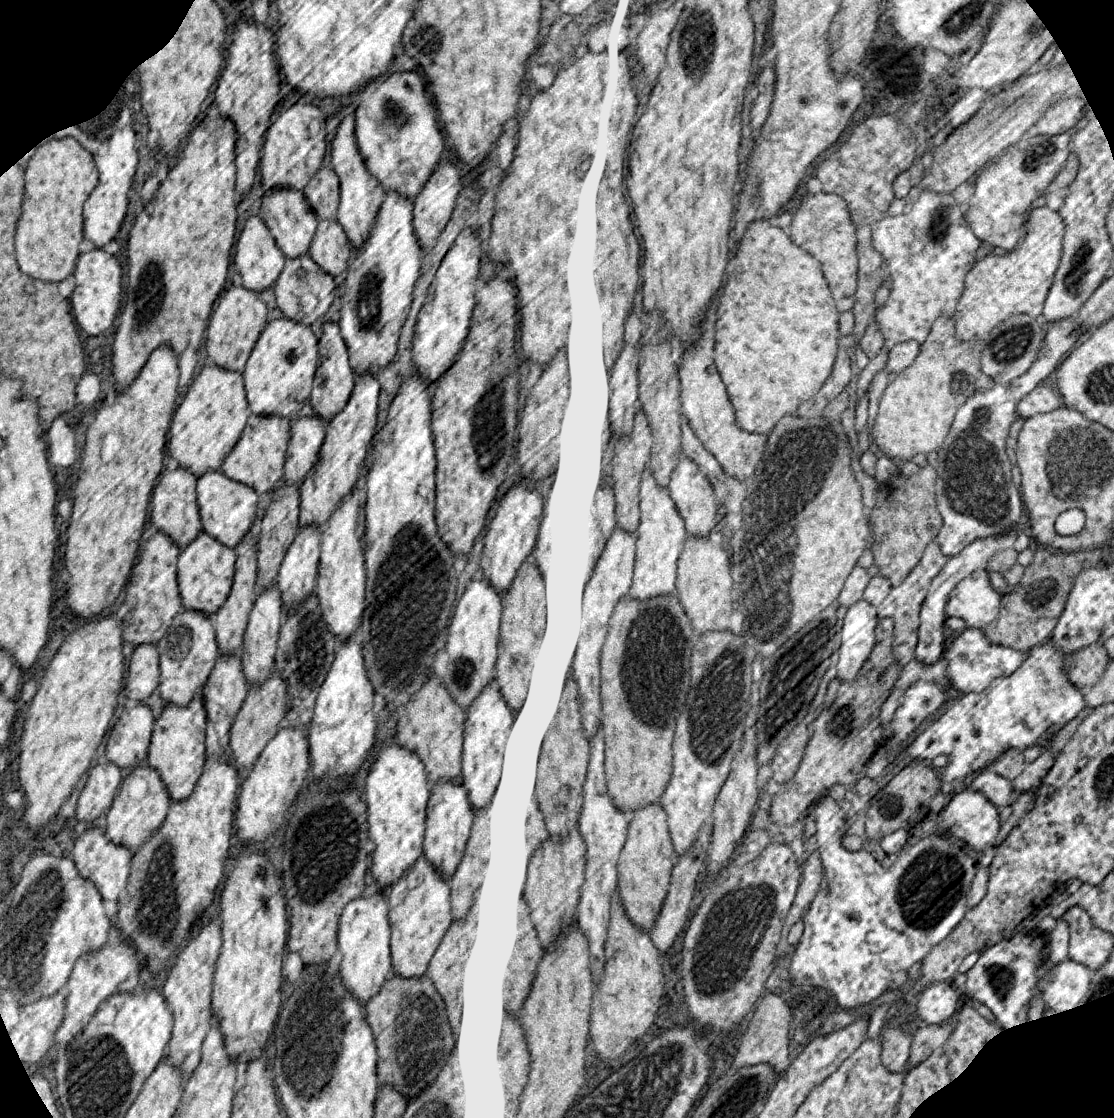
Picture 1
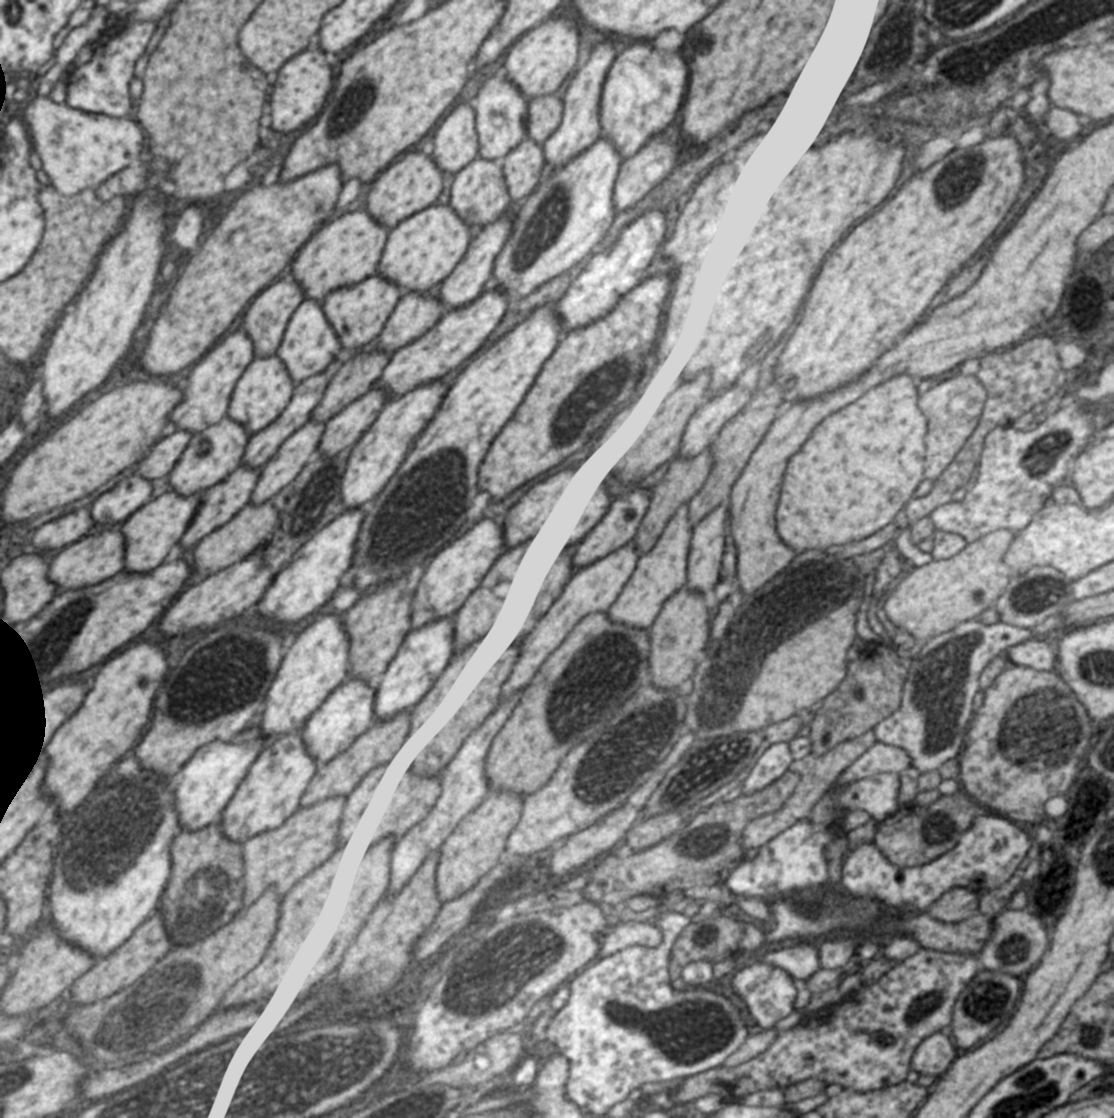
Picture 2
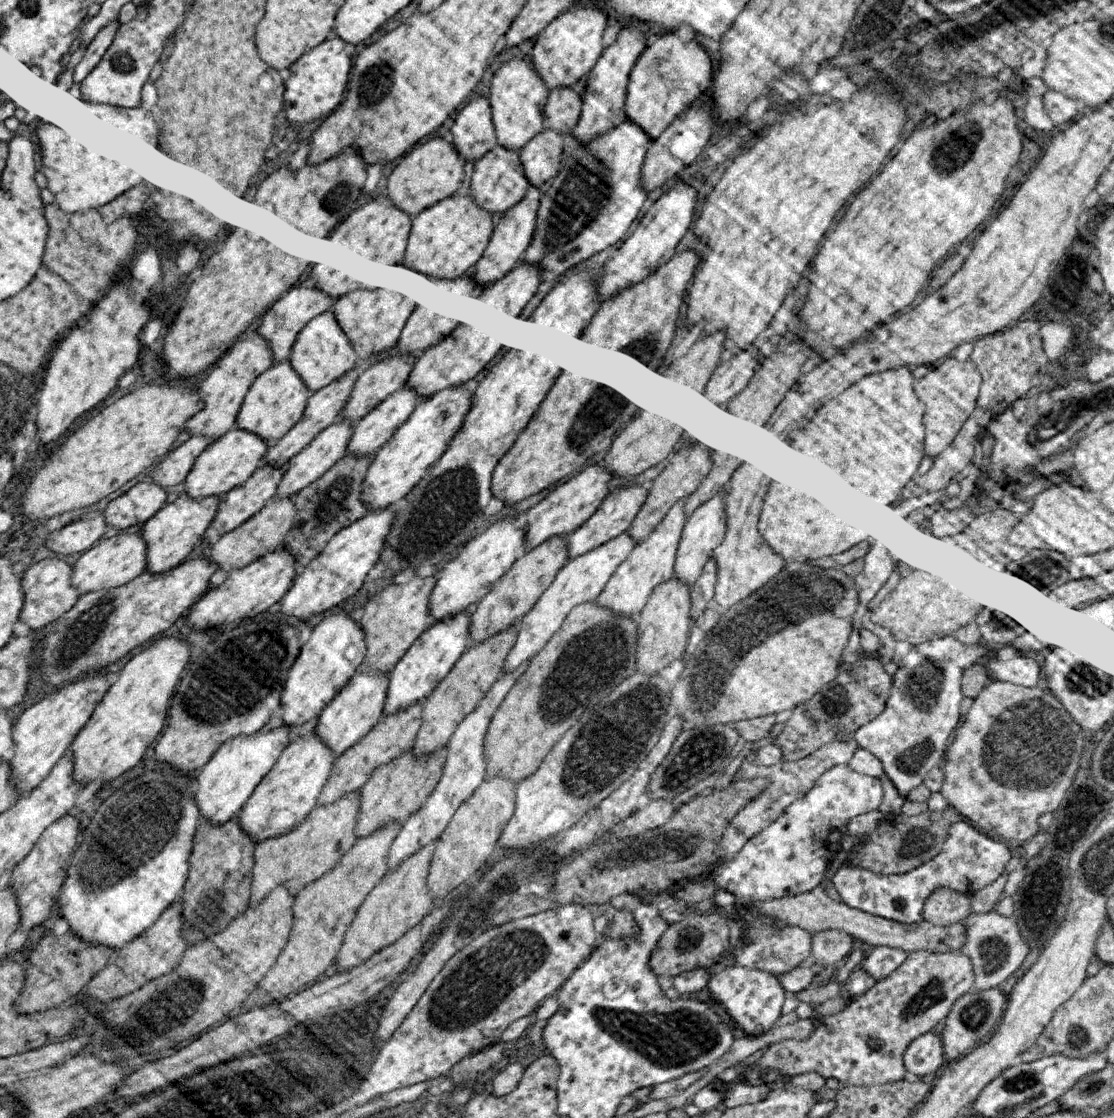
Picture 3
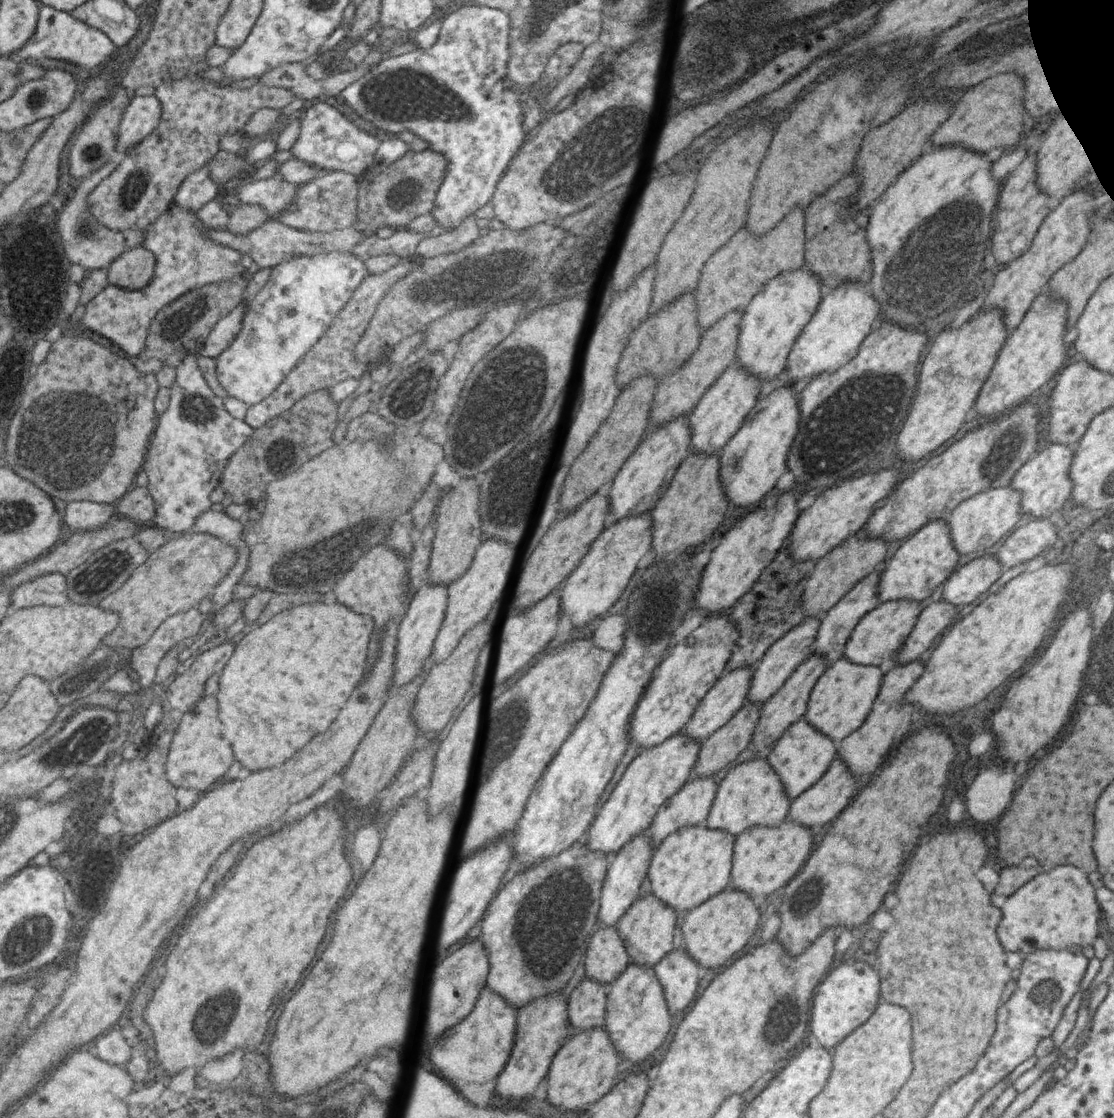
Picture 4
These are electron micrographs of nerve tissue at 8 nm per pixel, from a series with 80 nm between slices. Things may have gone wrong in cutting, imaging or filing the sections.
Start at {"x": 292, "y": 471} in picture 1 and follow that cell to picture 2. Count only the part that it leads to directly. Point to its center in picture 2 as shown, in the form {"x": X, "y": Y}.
{"x": 413, "y": 316}

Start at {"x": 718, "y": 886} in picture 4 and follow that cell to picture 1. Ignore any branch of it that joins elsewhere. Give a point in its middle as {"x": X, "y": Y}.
{"x": 278, "y": 380}

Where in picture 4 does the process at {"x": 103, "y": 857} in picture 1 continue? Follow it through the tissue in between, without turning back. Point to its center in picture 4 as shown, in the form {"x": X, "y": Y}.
{"x": 1042, "y": 479}

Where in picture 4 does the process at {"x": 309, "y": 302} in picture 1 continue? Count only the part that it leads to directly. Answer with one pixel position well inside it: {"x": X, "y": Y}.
{"x": 648, "y": 927}

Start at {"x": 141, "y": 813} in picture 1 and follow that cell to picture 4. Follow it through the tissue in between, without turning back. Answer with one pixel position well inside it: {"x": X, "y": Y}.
{"x": 976, "y": 523}

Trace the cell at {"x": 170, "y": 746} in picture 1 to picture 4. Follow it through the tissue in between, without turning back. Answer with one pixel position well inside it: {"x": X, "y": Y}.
{"x": 926, "y": 559}

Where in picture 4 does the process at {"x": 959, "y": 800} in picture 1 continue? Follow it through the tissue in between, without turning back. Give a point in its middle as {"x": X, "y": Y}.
{"x": 329, "y": 141}

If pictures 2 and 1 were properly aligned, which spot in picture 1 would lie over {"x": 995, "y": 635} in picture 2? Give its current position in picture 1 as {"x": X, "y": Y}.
{"x": 994, "y": 405}

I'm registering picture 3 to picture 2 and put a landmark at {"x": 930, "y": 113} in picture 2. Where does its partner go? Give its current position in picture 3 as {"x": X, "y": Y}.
{"x": 919, "y": 94}

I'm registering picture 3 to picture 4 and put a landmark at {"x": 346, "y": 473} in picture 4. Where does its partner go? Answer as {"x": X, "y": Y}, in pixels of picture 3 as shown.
{"x": 765, "y": 681}

